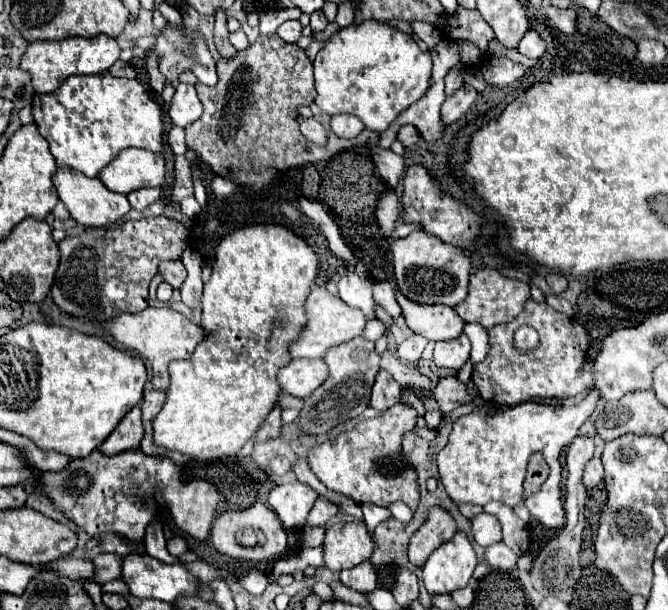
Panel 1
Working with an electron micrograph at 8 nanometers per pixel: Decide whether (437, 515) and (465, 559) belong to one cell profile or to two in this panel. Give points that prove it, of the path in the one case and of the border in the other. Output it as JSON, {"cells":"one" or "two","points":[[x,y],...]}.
{"cells":"two","points":[[423,566],[430,557],[430,554],[435,550],[435,547],[450,541],[457,532]]}

